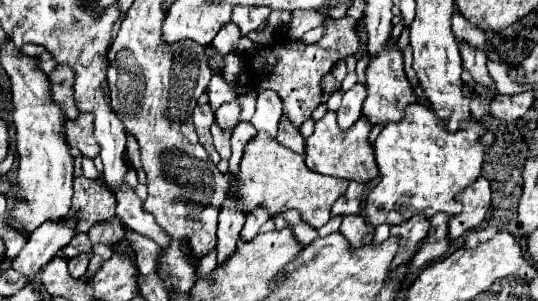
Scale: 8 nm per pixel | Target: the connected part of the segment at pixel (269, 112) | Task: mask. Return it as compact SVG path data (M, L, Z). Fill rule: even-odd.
M261 91L257 95L255 115L251 117L249 123L257 131L265 131L267 135L275 137L279 119L281 119L281 101L279 101L279 95L275 91Z

